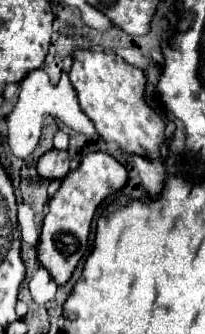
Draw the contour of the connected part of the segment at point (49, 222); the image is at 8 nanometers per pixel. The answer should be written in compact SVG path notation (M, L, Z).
M90 152L84 156L80 166L70 172L60 190L48 202L48 214L44 218L44 226L38 240L38 260L52 274L58 286L64 286L76 264L88 250L88 234L90 224L96 214L96 208L114 192L120 192L128 182L128 170L106 152Z

